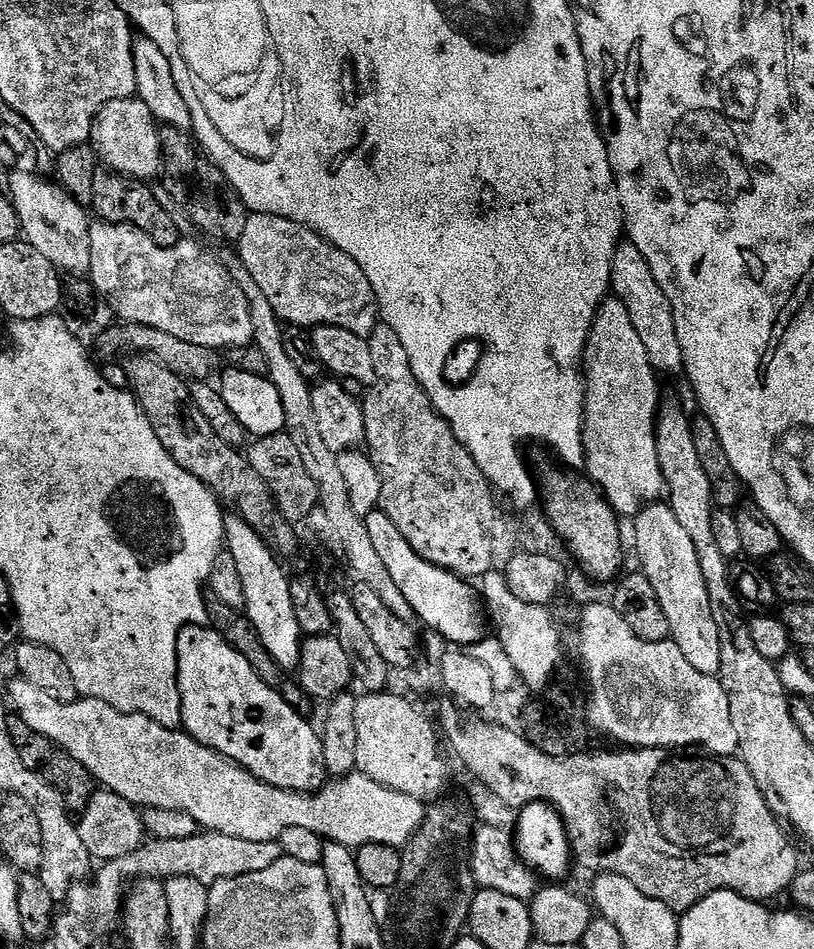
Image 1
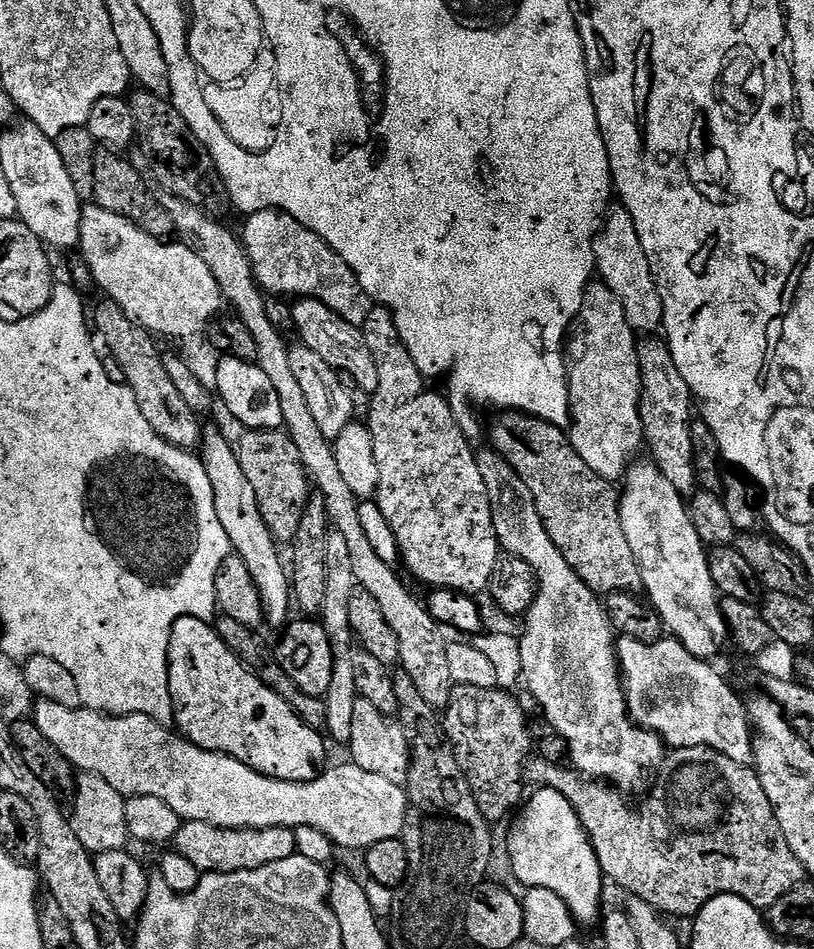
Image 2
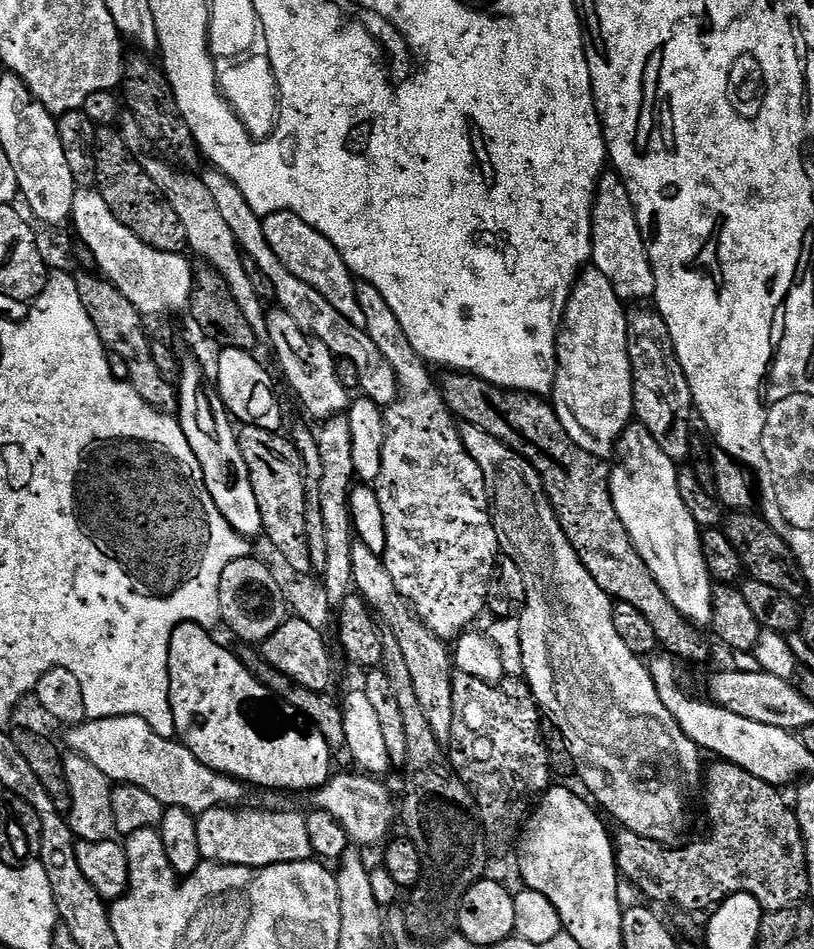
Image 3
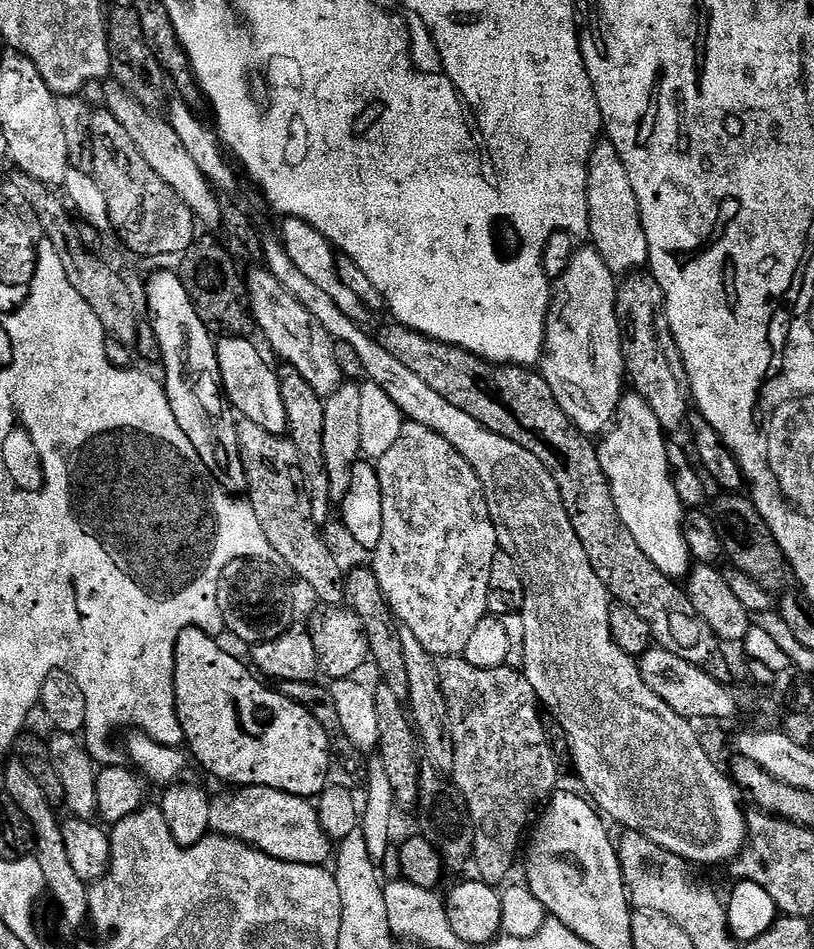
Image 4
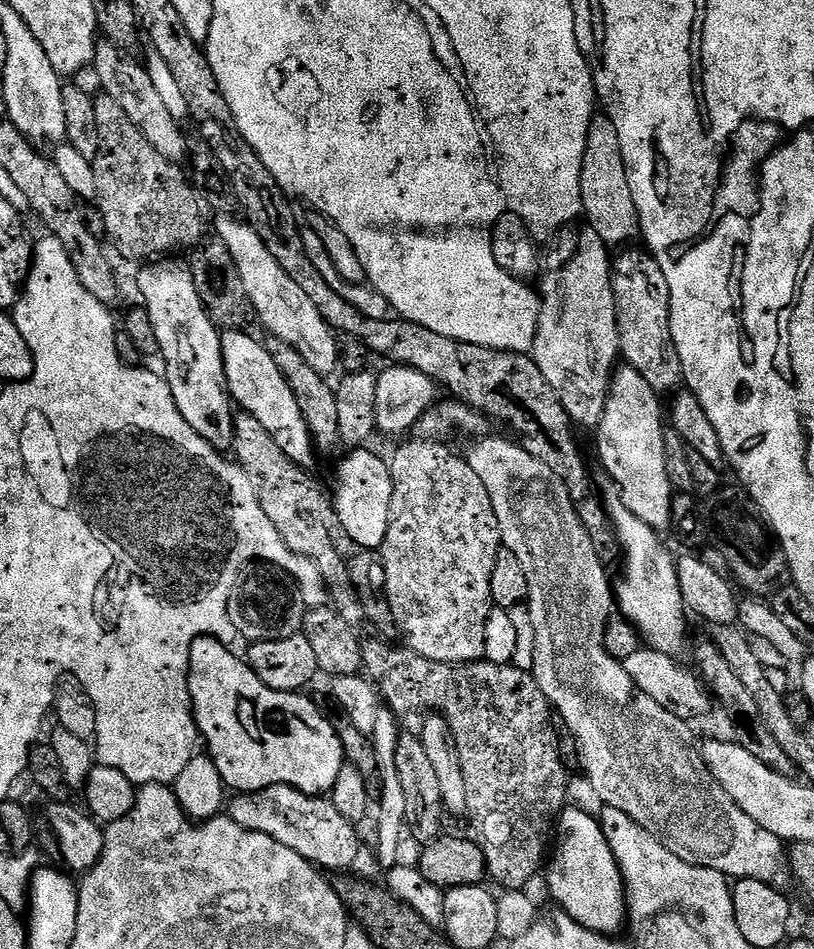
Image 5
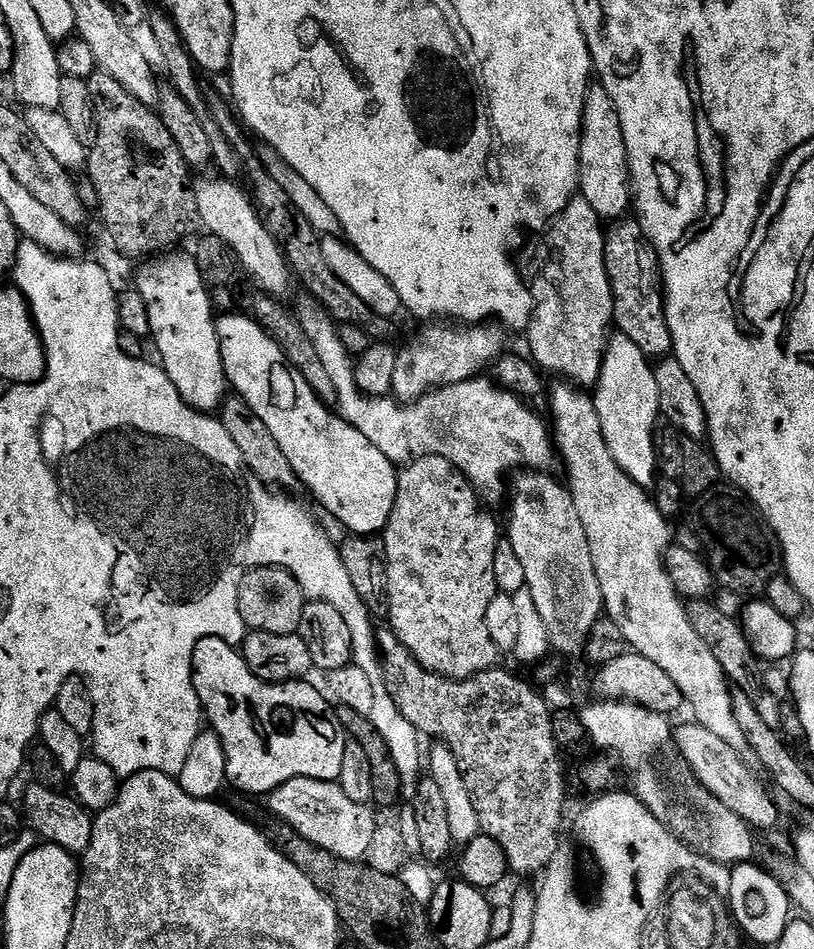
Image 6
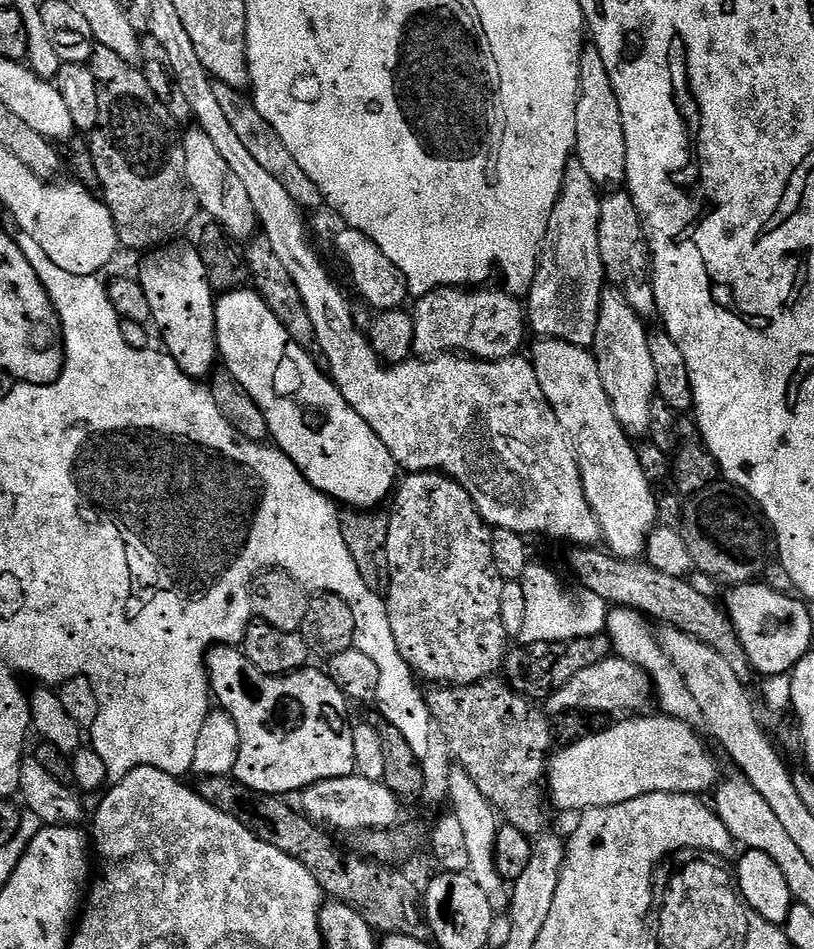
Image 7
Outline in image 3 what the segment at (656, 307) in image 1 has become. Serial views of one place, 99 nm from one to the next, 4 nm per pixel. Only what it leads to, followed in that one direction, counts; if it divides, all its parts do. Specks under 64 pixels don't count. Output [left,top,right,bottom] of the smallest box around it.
[590,170,656,302]

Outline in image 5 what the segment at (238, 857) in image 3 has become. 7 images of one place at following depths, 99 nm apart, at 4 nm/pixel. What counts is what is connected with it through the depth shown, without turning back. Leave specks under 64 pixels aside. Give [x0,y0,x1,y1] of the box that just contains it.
[226,784,362,870]

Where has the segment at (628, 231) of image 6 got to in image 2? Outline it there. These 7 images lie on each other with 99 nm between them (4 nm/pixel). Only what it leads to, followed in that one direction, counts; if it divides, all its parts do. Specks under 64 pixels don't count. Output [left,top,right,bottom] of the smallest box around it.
[638,338,697,494]

